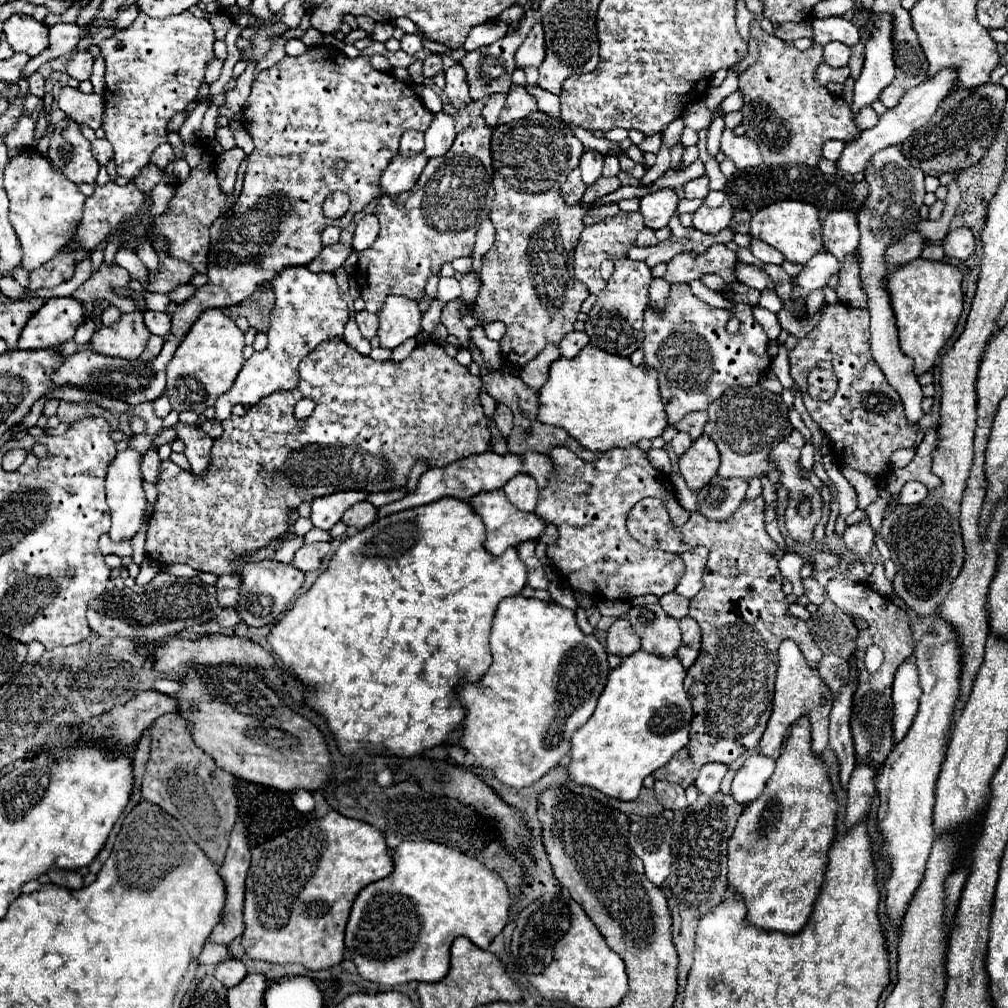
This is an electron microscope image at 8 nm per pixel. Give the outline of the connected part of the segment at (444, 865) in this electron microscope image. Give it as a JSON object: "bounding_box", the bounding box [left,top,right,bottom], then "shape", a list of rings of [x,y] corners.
{"bounding_box":[345,841,511,985],"shape":[[[407,841],[393,849],[391,855],[395,863],[393,873],[365,887],[353,903],[345,931],[347,955],[357,965],[359,975],[373,983],[399,985],[409,981],[441,981],[449,973],[449,949],[459,935],[471,939],[477,947],[487,949],[489,943],[503,931],[511,905],[509,889],[499,873],[441,843]]]}

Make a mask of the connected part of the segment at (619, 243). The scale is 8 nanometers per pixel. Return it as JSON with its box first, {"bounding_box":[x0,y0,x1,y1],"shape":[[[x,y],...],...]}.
{"bounding_box":[575,211,645,295],"shape":[[[619,211],[615,217],[611,217],[611,219],[605,219],[605,221],[601,221],[601,223],[597,223],[597,225],[591,225],[591,227],[585,227],[583,229],[583,233],[581,233],[581,237],[579,237],[579,243],[577,243],[577,247],[575,247],[575,277],[579,279],[579,281],[583,281],[587,287],[589,287],[589,291],[593,293],[593,295],[599,295],[601,291],[603,291],[603,287],[605,287],[605,281],[603,281],[603,277],[599,275],[599,267],[601,267],[601,263],[605,261],[605,259],[619,259],[619,257],[625,257],[627,255],[627,249],[629,247],[633,247],[633,241],[635,241],[635,237],[637,237],[637,233],[643,229],[645,225],[643,225],[643,217],[641,217],[641,213],[639,211],[635,211],[635,213],[623,213],[623,211]]]}

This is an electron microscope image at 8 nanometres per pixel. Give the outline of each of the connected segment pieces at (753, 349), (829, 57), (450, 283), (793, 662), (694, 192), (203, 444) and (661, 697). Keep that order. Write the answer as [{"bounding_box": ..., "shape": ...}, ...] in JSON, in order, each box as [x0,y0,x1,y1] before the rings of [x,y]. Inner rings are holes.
[{"bounding_box":[643,285,771,423],"shape":[[[673,285],[671,287],[671,297],[669,305],[665,307],[665,313],[655,313],[651,307],[645,311],[645,341],[643,341],[643,351],[645,351],[645,365],[653,367],[659,373],[659,391],[663,397],[663,407],[669,417],[669,423],[677,423],[681,417],[685,417],[691,411],[705,411],[709,403],[713,403],[717,397],[725,393],[727,387],[731,385],[755,385],[761,375],[767,371],[771,365],[771,359],[767,355],[767,333],[763,327],[755,321],[751,313],[751,305],[745,303],[735,303],[733,311],[723,311],[723,309],[711,309],[707,303],[699,301],[689,285]],[[731,317],[737,317],[741,327],[735,335],[727,333],[727,321]]]},{"bounding_box":[825,41,851,67],"shape":[[[837,41],[825,45],[825,63],[831,67],[845,67],[851,57],[851,49]]]},{"bounding_box":[439,277,461,301],"shape":[[[441,277],[439,279],[439,301],[453,301],[461,297],[461,285],[453,277]]]},{"bounding_box":[759,640,833,759],"shape":[[[792,640],[783,641],[778,649],[779,667],[777,667],[777,675],[775,675],[775,695],[773,695],[773,711],[767,723],[767,729],[761,737],[759,749],[763,755],[777,759],[781,753],[781,743],[789,731],[789,727],[795,723],[797,717],[801,717],[803,713],[809,715],[811,725],[813,725],[813,751],[817,755],[823,753],[823,749],[827,747],[827,731],[829,731],[829,713],[831,713],[831,699],[833,693],[829,691],[829,687],[823,683],[821,675],[817,669],[809,667],[803,653]]]},{"bounding_box":[683,175,709,199],"shape":[[[703,175],[699,179],[687,181],[683,189],[685,189],[685,199],[697,199],[697,197],[703,199],[709,193],[709,179]]]},{"bounding_box":[175,425,213,475],"shape":[[[175,425],[177,437],[185,443],[185,455],[191,463],[191,469],[195,475],[205,475],[205,469],[209,467],[211,461],[211,447],[213,439],[199,429],[197,425]]]},{"bounding_box":[567,649,693,801],"shape":[[[643,649],[625,657],[617,669],[611,669],[605,691],[599,697],[593,717],[585,725],[581,725],[577,733],[573,733],[571,761],[567,767],[569,777],[577,785],[591,785],[603,791],[605,795],[617,797],[621,801],[637,799],[643,787],[643,779],[651,775],[655,769],[663,767],[689,741],[693,709],[683,689],[685,673],[685,667],[681,665],[681,661],[677,661],[675,655],[657,657],[655,653],[645,653]]]}]

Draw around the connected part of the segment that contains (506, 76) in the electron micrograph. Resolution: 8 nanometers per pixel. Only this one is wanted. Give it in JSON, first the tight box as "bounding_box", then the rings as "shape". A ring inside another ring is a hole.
{"bounding_box":[461,21,537,99],"shape":[[[521,21],[521,27],[515,31],[509,31],[503,39],[481,47],[477,51],[467,53],[461,59],[461,67],[467,71],[467,83],[469,83],[469,95],[473,99],[483,99],[489,97],[493,93],[507,93],[511,89],[511,73],[515,71],[515,51],[519,49],[519,45],[523,43],[523,39],[527,37],[527,33],[531,31],[531,27],[537,21]]]}

